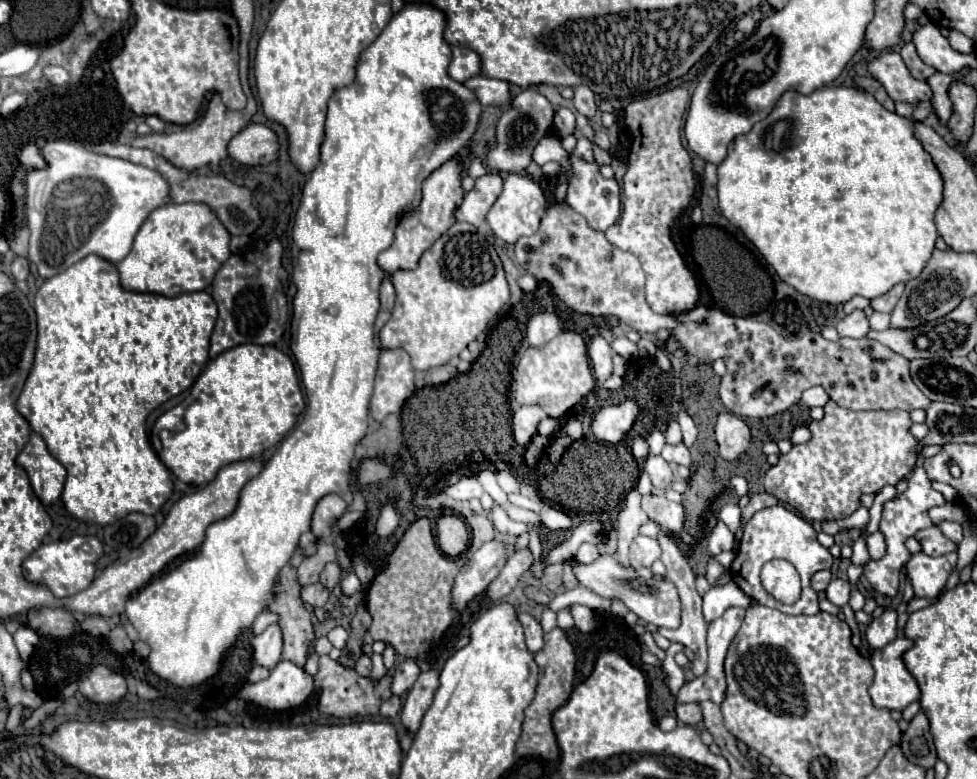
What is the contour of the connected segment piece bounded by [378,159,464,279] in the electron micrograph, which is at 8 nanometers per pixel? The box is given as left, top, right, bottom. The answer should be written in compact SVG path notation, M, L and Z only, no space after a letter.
M450 159L448 163L444 163L440 169L436 169L424 181L424 185L422 185L422 203L414 211L404 213L400 217L396 233L394 233L392 247L378 255L378 265L380 265L380 269L384 271L384 275L388 279L396 271L410 271L410 269L418 267L418 261L420 261L422 253L426 249L430 249L432 243L456 223L454 211L460 207L462 199L464 199L464 193L462 193L462 187L460 187L460 163L458 163L458 159Z

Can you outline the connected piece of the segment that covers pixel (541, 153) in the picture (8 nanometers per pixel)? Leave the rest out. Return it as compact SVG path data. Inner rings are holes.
M546 133L534 147L534 153L532 153L532 159L538 163L538 165L544 165L548 161L556 161L560 163L562 167L568 163L568 153L564 151L562 147L562 141L558 135L554 133Z

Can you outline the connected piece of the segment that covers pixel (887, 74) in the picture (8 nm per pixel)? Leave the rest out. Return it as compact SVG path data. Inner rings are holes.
M884 53L868 65L870 73L884 85L886 93L894 103L904 101L918 107L922 101L930 101L932 91L926 81L912 77L908 67L904 65L900 53Z

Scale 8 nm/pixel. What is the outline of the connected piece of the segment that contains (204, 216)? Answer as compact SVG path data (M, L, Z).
M168 203L152 211L140 227L132 251L118 263L124 289L178 295L206 289L230 257L230 233L206 203Z

